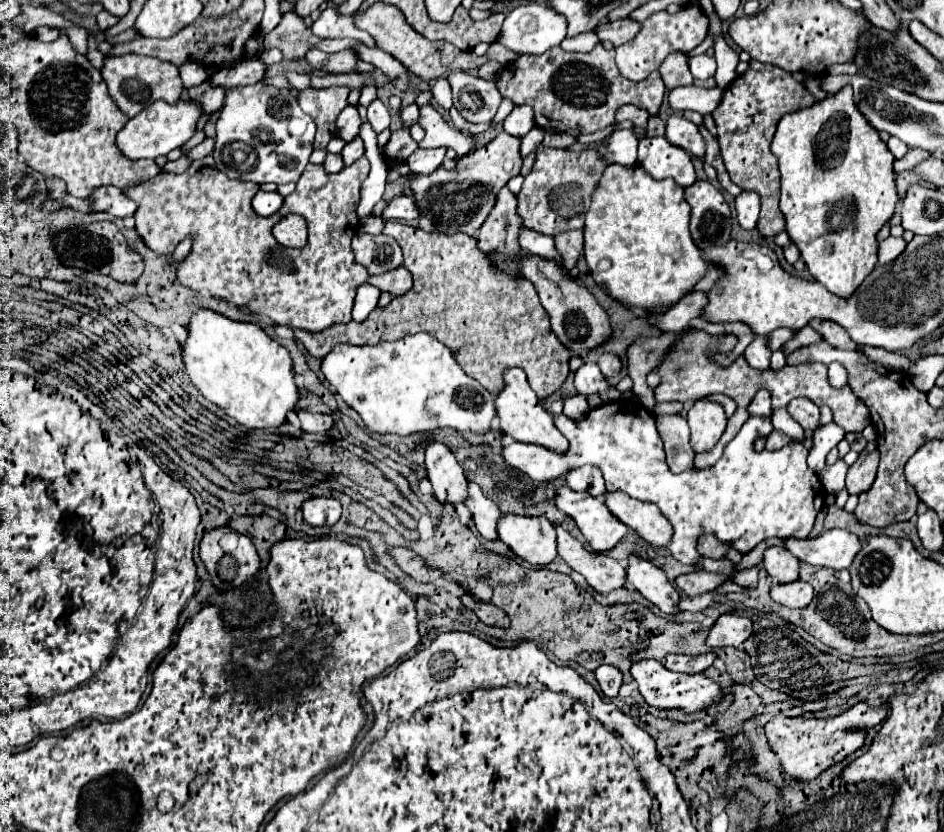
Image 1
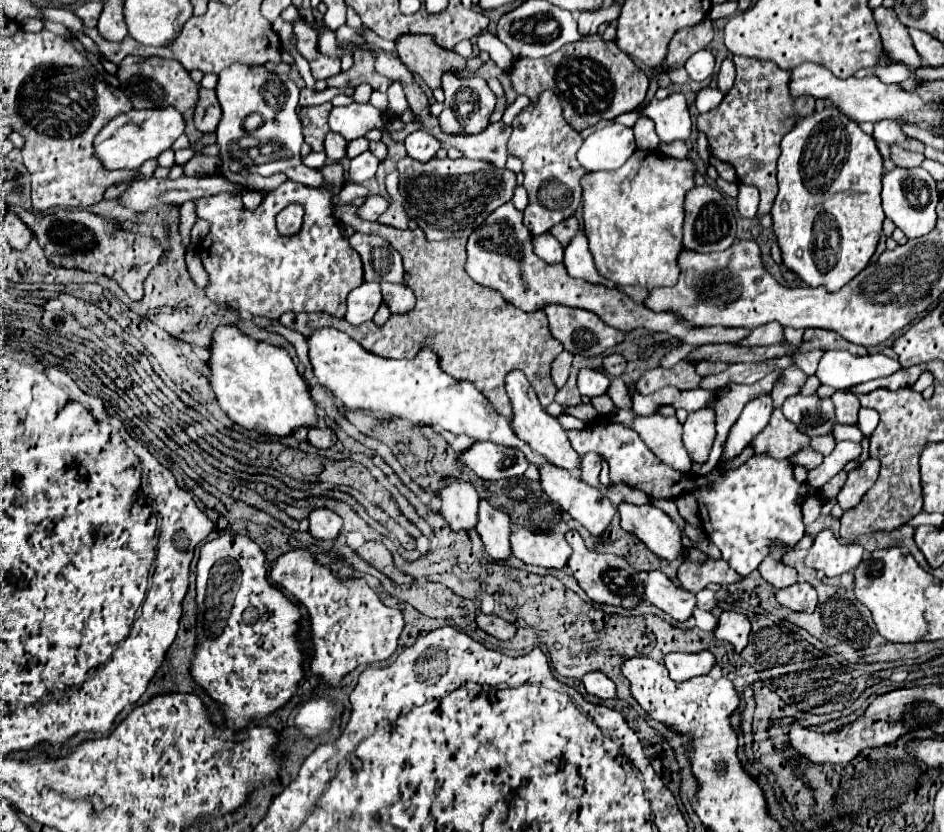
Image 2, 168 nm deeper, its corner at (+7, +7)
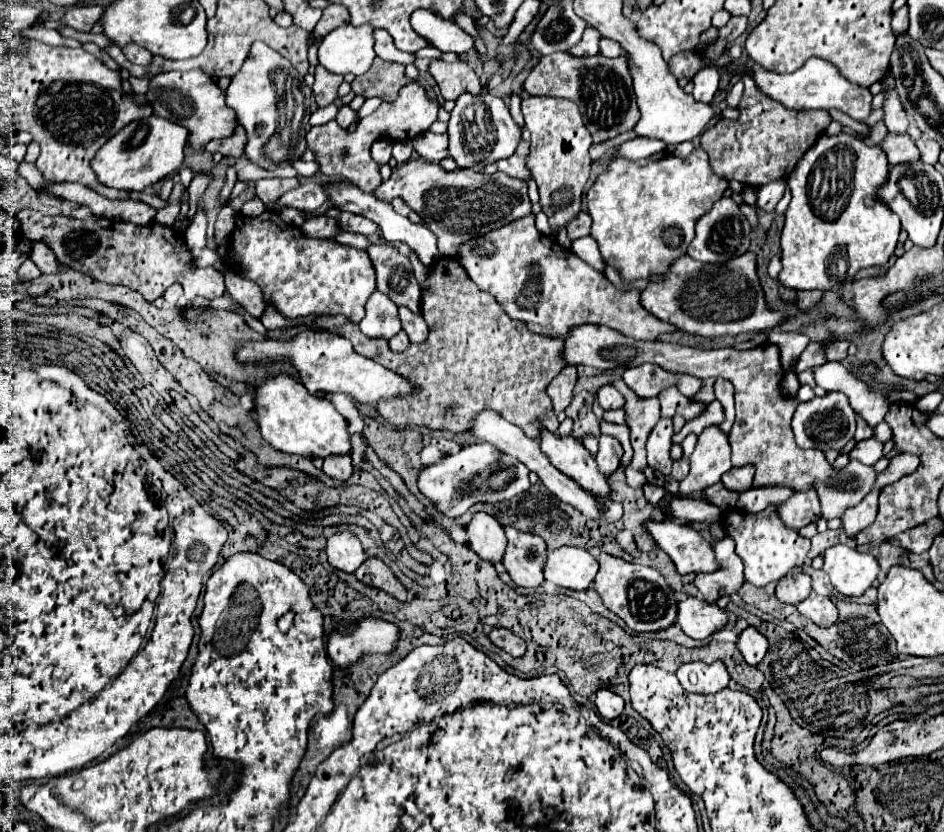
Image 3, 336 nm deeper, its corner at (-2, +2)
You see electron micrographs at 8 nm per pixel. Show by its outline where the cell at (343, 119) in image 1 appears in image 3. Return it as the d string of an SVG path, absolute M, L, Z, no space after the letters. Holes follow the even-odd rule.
M342 105L340 111L338 111L338 117L336 117L338 125L340 125L342 129L348 129L348 125L350 125L354 119L358 119L358 113L356 113L354 109L350 109L348 105Z

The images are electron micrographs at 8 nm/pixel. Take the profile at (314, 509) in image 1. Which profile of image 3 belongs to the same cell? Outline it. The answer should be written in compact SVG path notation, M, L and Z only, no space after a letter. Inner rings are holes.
M348 531L332 535L328 539L326 553L328 553L328 563L344 573L354 573L366 561L366 553L360 541Z

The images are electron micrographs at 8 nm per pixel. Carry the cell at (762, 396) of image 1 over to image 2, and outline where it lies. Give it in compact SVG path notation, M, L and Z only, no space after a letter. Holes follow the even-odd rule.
M775 370L775 372L767 374L765 378L761 378L759 382L755 382L753 386L731 384L731 386L725 388L725 392L715 394L717 404L713 406L713 410L717 414L717 438L715 438L713 450L709 454L709 460L705 464L699 464L699 468L693 468L695 474L699 474L699 476L707 474L717 466L717 462L721 458L721 452L723 452L725 438L727 438L727 430L733 426L733 422L729 422L729 420L735 420L749 400L753 400L757 396L763 396L763 394L769 394L773 390L773 382L777 380L779 374L781 374L781 370Z

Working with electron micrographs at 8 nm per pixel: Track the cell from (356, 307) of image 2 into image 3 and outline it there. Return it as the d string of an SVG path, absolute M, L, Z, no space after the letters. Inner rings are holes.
M374 293L366 303L366 317L360 321L360 331L372 339L392 339L402 329L398 319L398 307L382 293Z

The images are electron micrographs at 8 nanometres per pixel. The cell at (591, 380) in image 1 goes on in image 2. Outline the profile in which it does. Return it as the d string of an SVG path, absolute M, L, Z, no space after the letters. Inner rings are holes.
M583 368L577 374L577 388L583 396L599 396L605 394L609 388L609 378L605 372L601 370L593 370L593 368Z

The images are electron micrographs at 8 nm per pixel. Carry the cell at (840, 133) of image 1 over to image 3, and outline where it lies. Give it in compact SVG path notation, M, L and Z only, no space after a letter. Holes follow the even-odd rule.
M840 133L836 137L822 135L810 151L798 161L798 167L788 177L792 201L786 211L782 229L782 271L778 281L788 289L822 289L828 291L864 267L884 265L896 249L900 219L884 203L878 201L876 189L882 187L888 175L888 159L880 147L870 147L860 137Z

